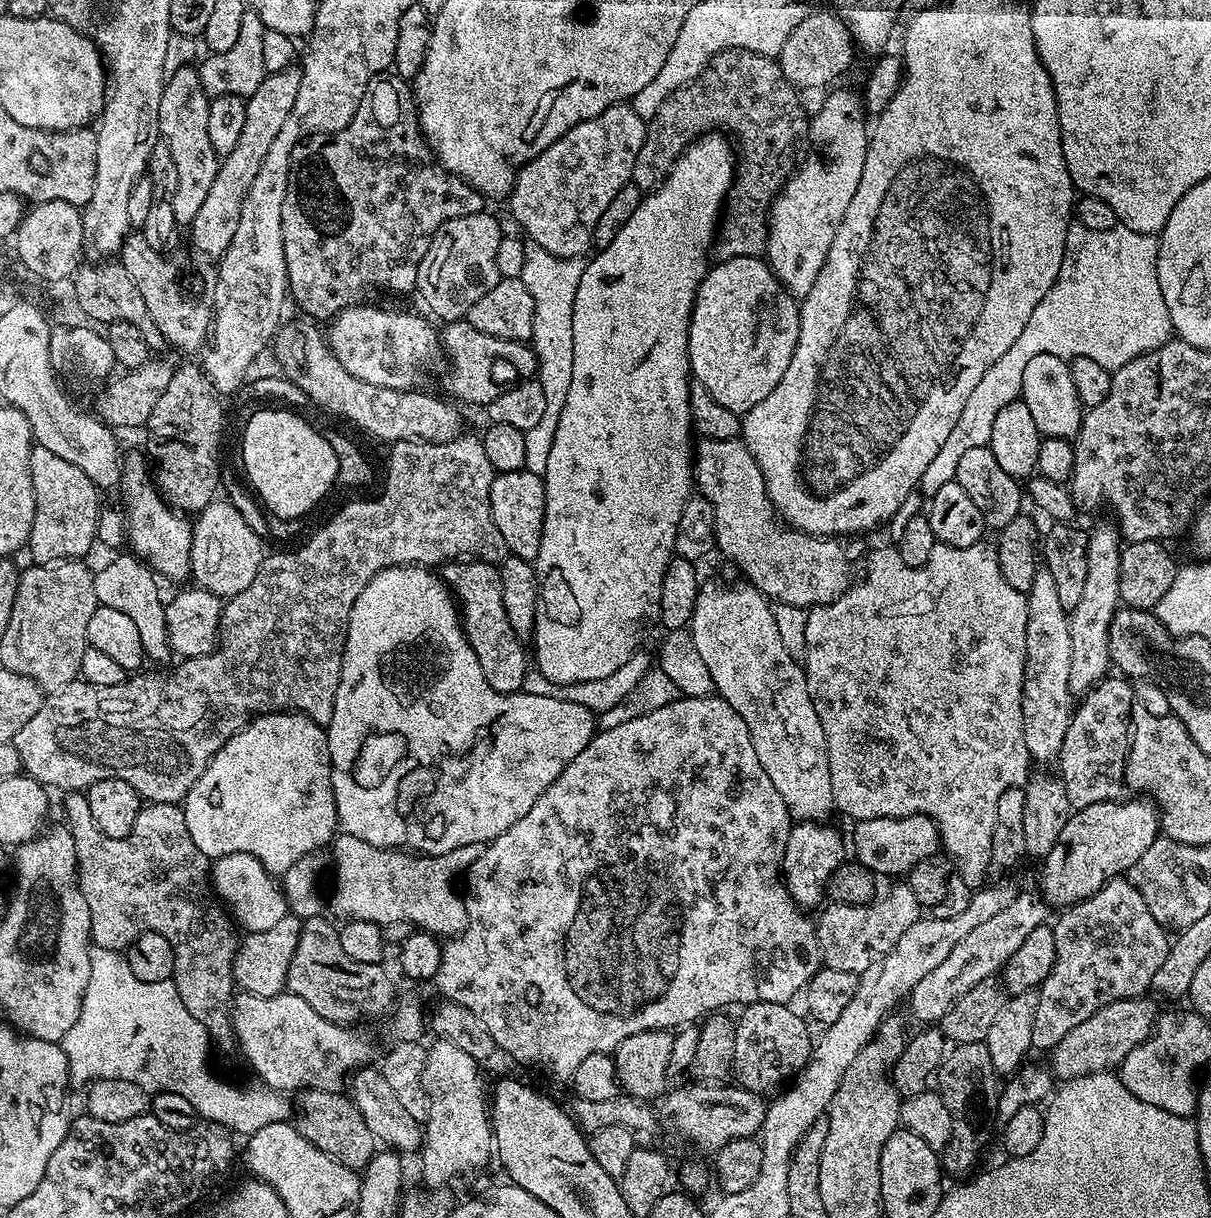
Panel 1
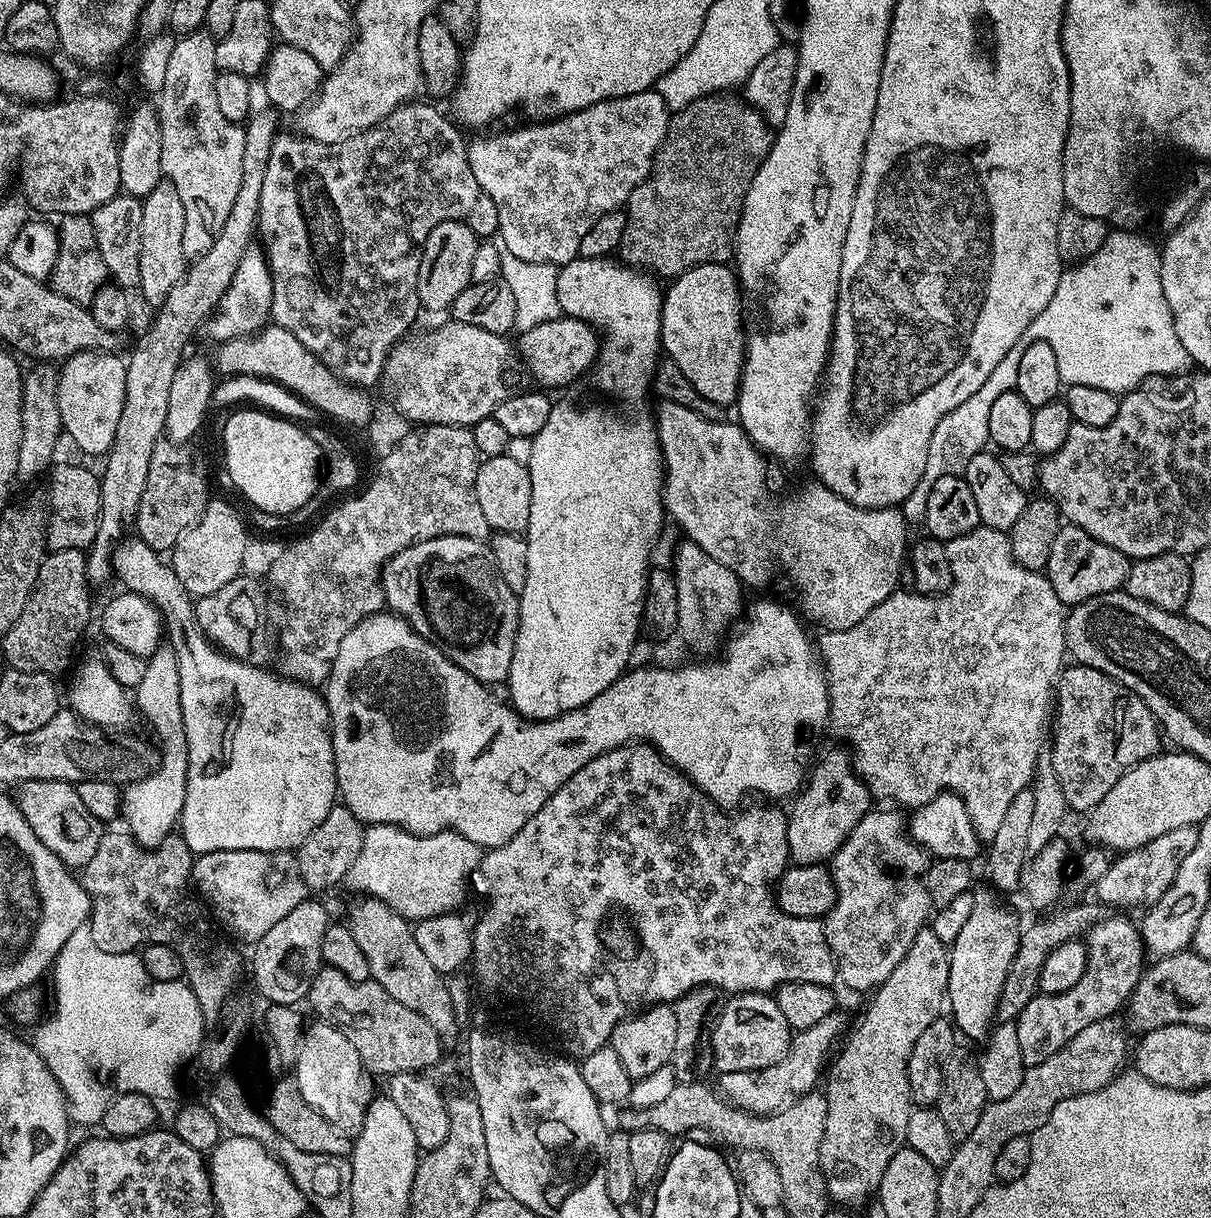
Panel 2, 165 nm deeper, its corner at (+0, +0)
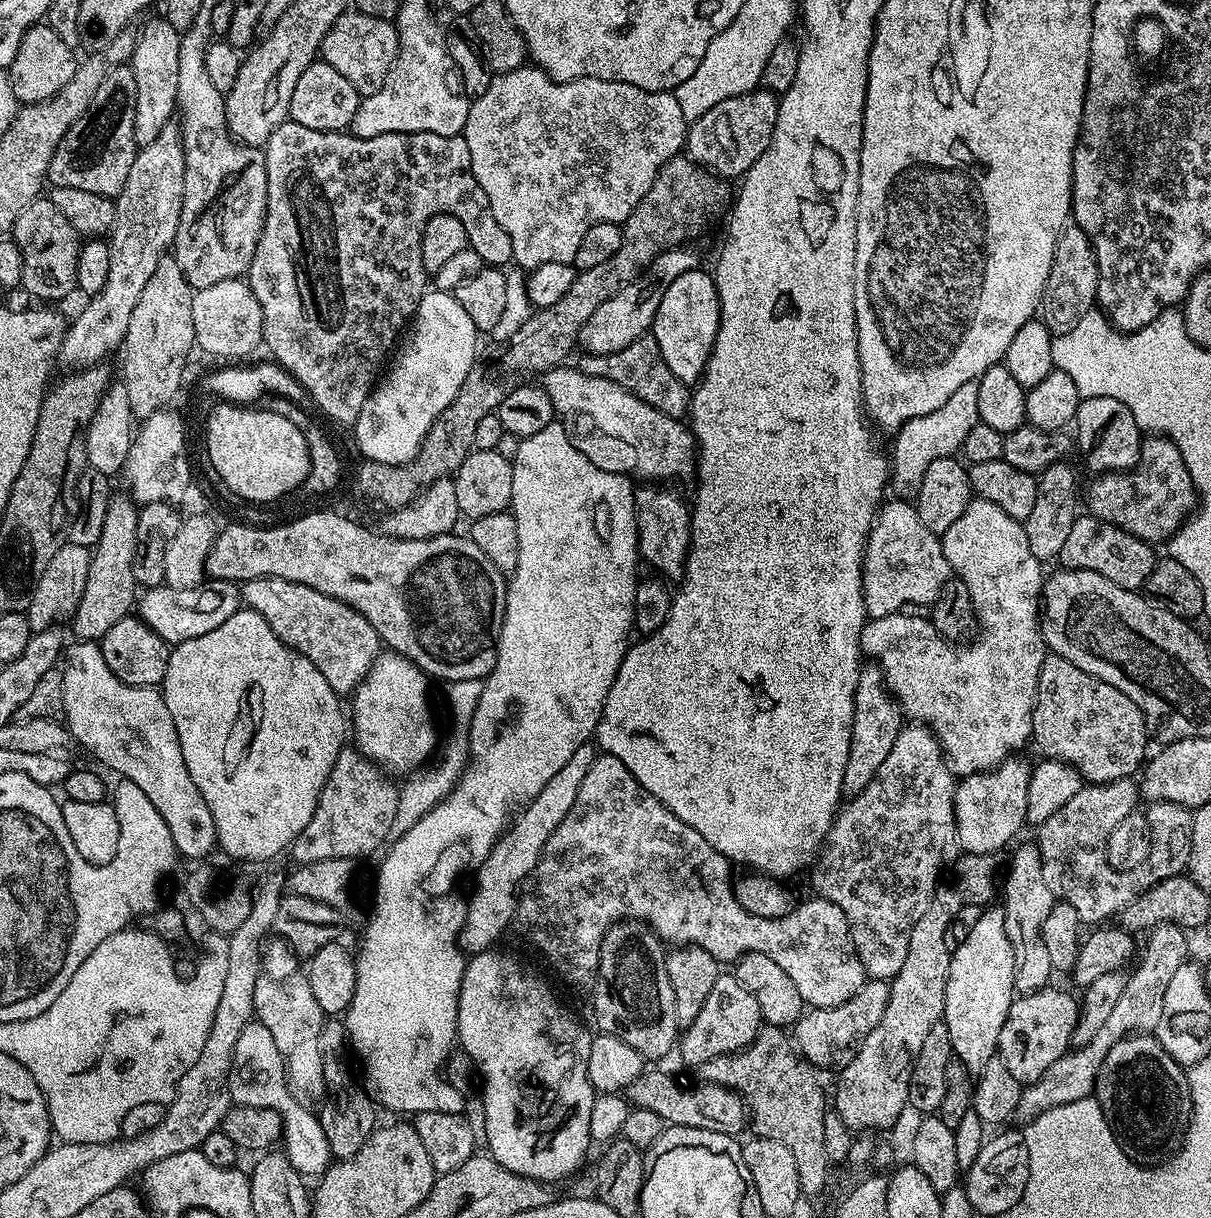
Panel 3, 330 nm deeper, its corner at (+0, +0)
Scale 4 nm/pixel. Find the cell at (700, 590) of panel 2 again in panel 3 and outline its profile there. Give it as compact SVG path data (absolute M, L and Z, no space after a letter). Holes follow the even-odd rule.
M640 486L636 493L636 542L639 555L652 568L657 568L661 577L672 582L684 579L684 567L688 561L688 549L692 546L692 521L689 505L676 492L671 492L668 486Z

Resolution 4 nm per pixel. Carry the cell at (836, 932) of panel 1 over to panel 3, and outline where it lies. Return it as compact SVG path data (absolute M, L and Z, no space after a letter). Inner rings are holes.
M920 722L909 723L900 731L894 750L886 754L886 762L882 762L870 786L841 807L811 869L815 895L834 902L834 906L846 914L856 953L871 979L890 982L898 970L902 970L910 946L910 930L914 930L914 922L926 914L926 906L930 906L941 883L944 867L947 864L949 867L958 855L957 783L957 777L944 758L940 741L933 736L931 728Z

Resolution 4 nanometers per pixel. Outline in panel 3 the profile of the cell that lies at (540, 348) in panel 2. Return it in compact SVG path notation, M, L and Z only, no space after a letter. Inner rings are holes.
M681 246L658 254L658 258L650 262L638 280L618 290L614 298L606 298L606 302L602 302L602 306L598 306L598 310L586 318L586 326L582 326L580 331L579 347L584 347L585 353L601 356L622 350L625 346L630 346L630 342L649 335L658 314L658 302L662 302L662 294L666 294L666 286L670 286L670 282L674 282L680 275L701 267L699 254L690 249L691 247Z

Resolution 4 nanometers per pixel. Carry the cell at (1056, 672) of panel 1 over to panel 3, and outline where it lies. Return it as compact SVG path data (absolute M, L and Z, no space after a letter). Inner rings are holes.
M1035 843L1024 844L1012 856L1012 861L1007 861L1006 875L1002 880L1002 909L1005 914L1006 935L1013 946L1014 952L1014 984L1015 991L1020 994L1029 992L1041 992L1049 987L1051 976L1054 976L1054 969L1050 962L1050 953L1046 951L1046 942L1042 942L1042 922L1050 915L1054 903L1054 897L1050 886L1046 886L1046 878L1042 878L1042 858L1040 849Z

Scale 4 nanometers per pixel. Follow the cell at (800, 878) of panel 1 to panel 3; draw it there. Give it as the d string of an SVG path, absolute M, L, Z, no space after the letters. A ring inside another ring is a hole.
M865 663L858 674L858 690L854 694L854 722L850 736L850 754L846 760L844 775L845 797L851 798L862 794L862 790L870 786L874 774L878 774L882 762L886 762L886 754L894 750L894 742L905 726L904 710L889 692L888 683L884 680L884 672L879 664Z

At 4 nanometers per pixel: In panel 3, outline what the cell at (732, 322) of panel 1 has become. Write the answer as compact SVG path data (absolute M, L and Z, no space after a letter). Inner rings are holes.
M695 268L670 282L670 286L666 286L666 294L662 294L662 302L658 302L658 314L652 323L658 350L662 350L666 366L670 366L674 378L689 386L695 385L703 376L720 329L720 299L716 282L711 271L704 271Z

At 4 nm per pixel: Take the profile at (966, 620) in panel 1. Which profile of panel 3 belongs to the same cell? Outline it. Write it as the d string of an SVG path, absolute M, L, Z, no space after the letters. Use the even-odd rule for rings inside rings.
M974 498L966 506L962 518L958 518L954 522L954 526L950 526L950 530L946 530L942 534L942 543L944 545L944 553L948 559L948 565L952 567L955 579L966 582L966 586L970 590L970 598L974 602L974 610L978 621L978 635L967 642L953 642L947 640L932 625L931 619L924 617L923 620L920 616L907 616L909 613L901 610L877 620L869 619L860 635L860 651L865 657L871 658L875 663L879 664L884 672L884 680L888 683L888 690L903 708L905 717L911 718L916 722L923 722L927 727L931 728L933 736L940 741L940 747L944 750L944 758L948 761L949 768L952 769L957 777L963 778L975 772L991 772L993 768L999 768L1005 760L1009 759L1013 754L1019 753L1016 751L1024 743L1029 743L1032 740L1032 715L1034 714L1034 702L1038 694L1038 674L1042 674L1042 662L1046 655L1044 636L1040 633L1042 593L1046 576L1045 573L1040 573L1042 561L1034 558L1034 553L1030 551L1030 542L1026 542L1026 530L1023 523L1010 518L1010 514L1006 514L1006 510L1002 510L1001 507L994 506L994 502L986 502L985 500Z

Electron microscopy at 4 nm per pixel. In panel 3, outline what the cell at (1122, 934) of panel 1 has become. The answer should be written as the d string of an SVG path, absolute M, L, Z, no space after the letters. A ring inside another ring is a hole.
M1049 986L1041 992L1020 994L1012 1001L1009 1013L1002 1025L999 1040L998 1058L1006 1062L1010 1074L1021 1084L1027 1086L1038 1082L1069 1051L1072 1035L1079 1022L1081 1001L1072 1000L1068 992L1059 992L1055 986Z

